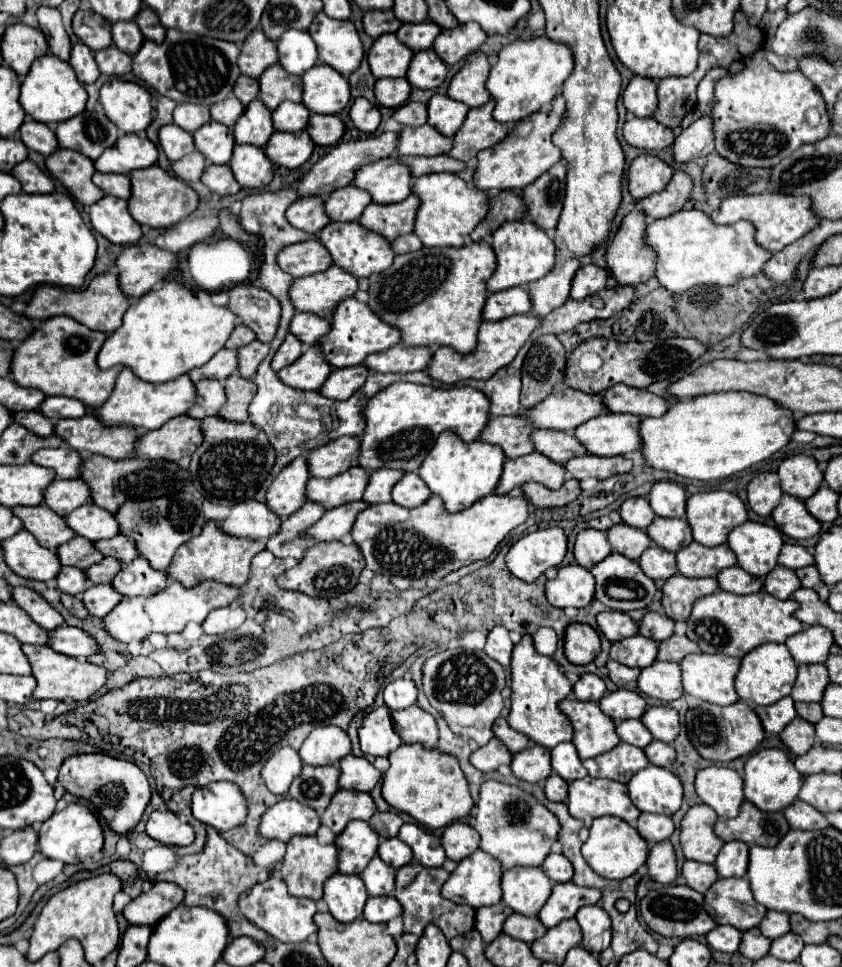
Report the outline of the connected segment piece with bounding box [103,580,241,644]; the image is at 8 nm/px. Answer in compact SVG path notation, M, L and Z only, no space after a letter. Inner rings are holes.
M213 580L201 582L195 588L183 588L179 582L171 582L165 590L161 590L155 596L123 598L117 604L117 608L113 608L103 618L103 626L109 632L109 636L117 642L123 642L123 644L129 644L133 640L141 642L153 632L171 634L171 632L181 632L187 626L187 622L201 624L211 610L215 610L219 606L229 606L231 602L235 602L239 598L239 594L241 594L239 588L231 588L231 586L213 582Z

